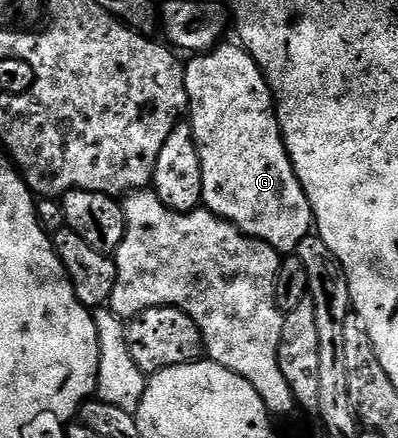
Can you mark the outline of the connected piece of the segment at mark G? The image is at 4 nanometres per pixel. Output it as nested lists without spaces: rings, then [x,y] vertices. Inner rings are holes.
[[[222,43],[216,49],[209,53],[199,53],[190,56],[184,62],[185,67],[185,86],[187,87],[187,99],[189,100],[189,108],[187,110],[187,124],[191,127],[193,138],[195,139],[195,147],[199,151],[199,167],[203,175],[203,191],[201,192],[201,203],[204,208],[211,210],[217,217],[229,221],[241,233],[246,233],[249,237],[267,243],[271,247],[275,247],[278,253],[282,255],[296,254],[299,243],[304,237],[311,233],[315,222],[313,212],[311,211],[311,203],[307,199],[307,195],[303,191],[303,187],[299,183],[299,179],[293,170],[291,159],[287,155],[287,147],[285,146],[285,136],[281,134],[281,128],[277,122],[277,106],[273,99],[273,90],[269,87],[269,81],[263,75],[263,71],[255,63],[255,59],[249,53],[248,49],[240,43]]]

